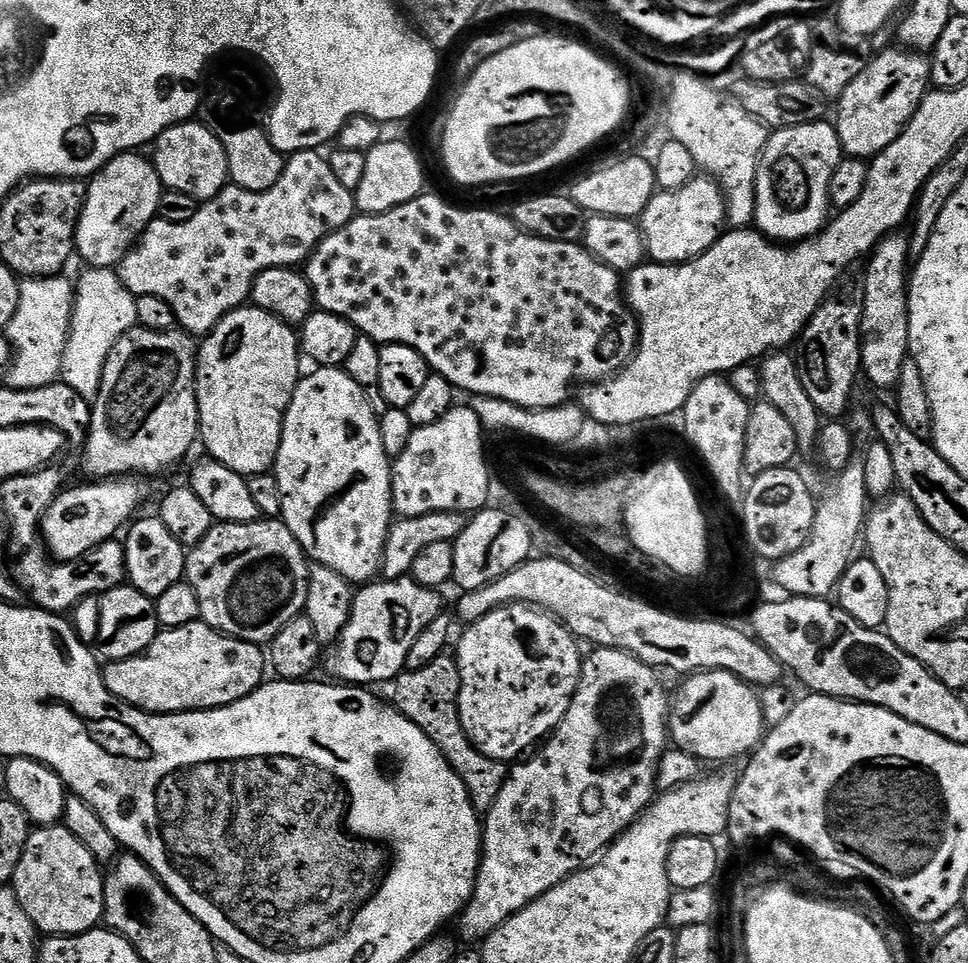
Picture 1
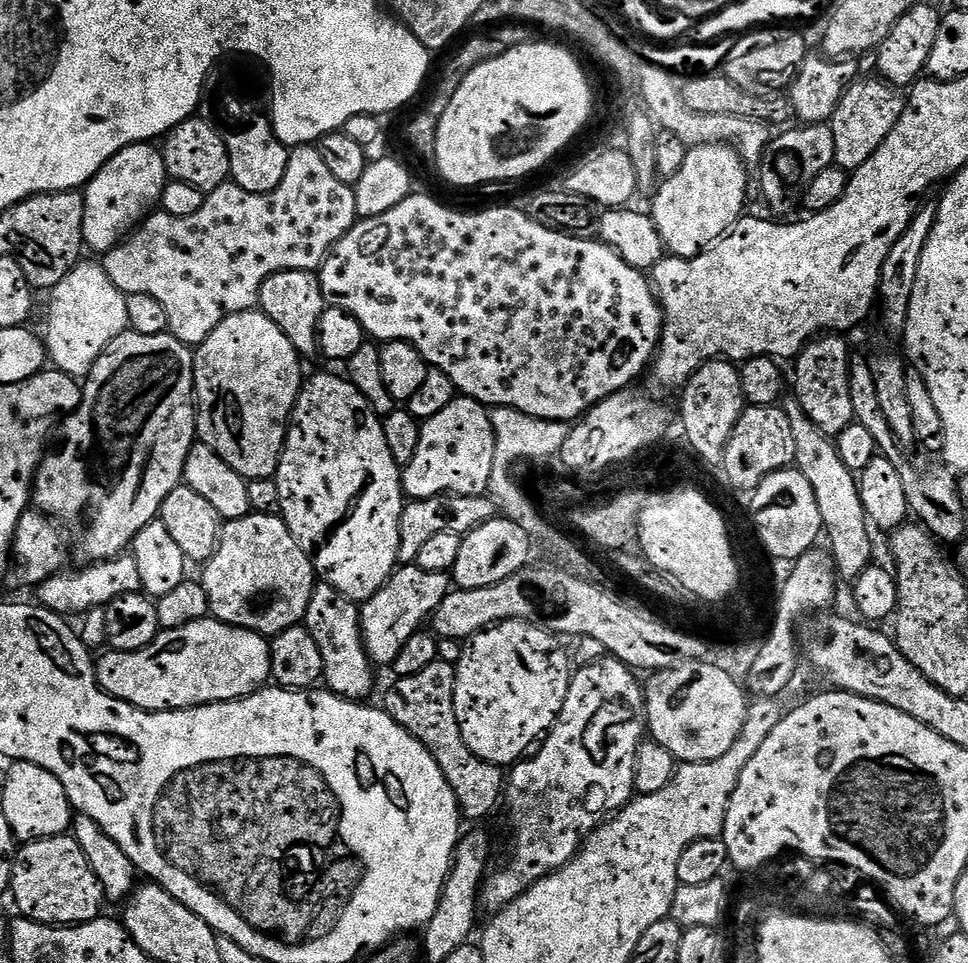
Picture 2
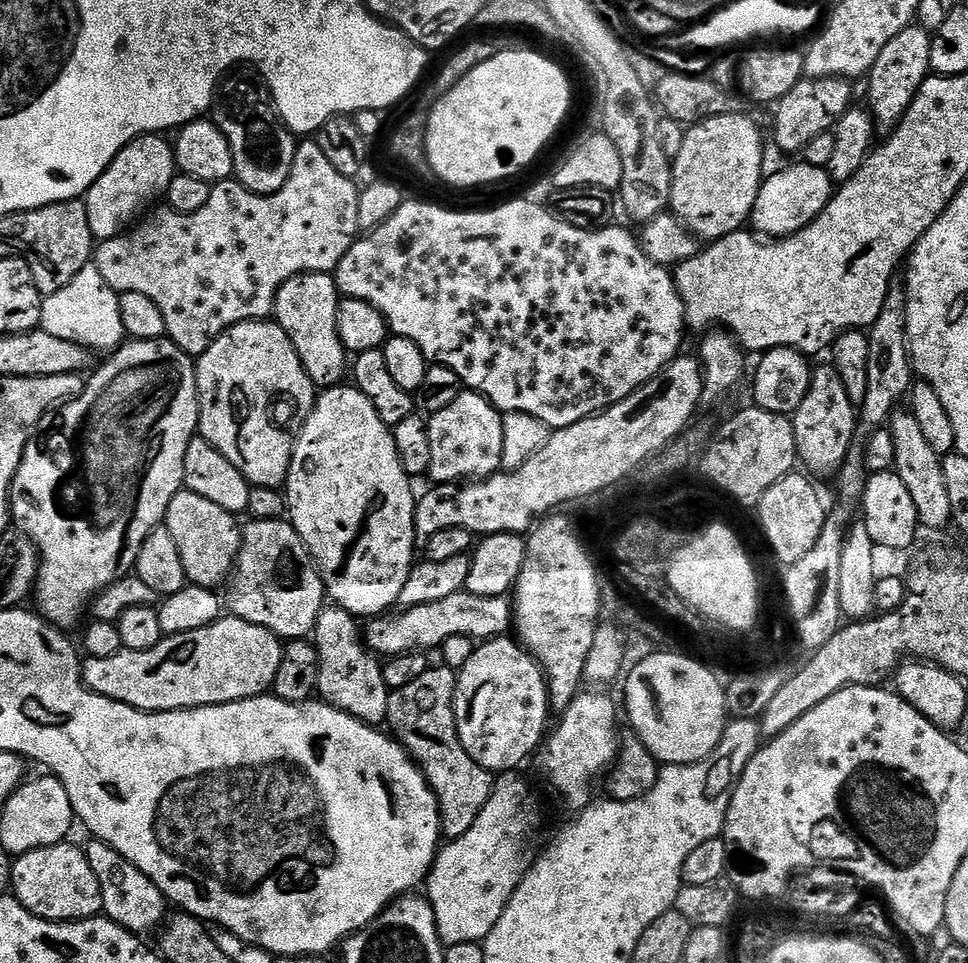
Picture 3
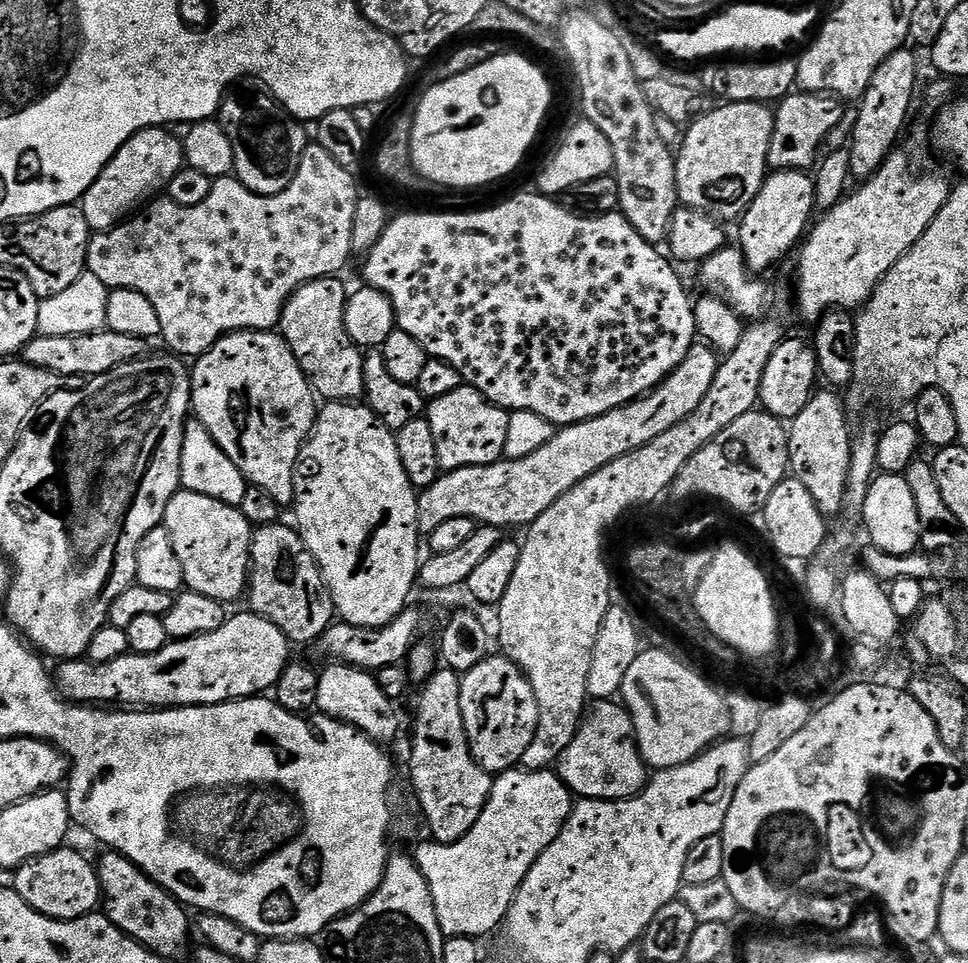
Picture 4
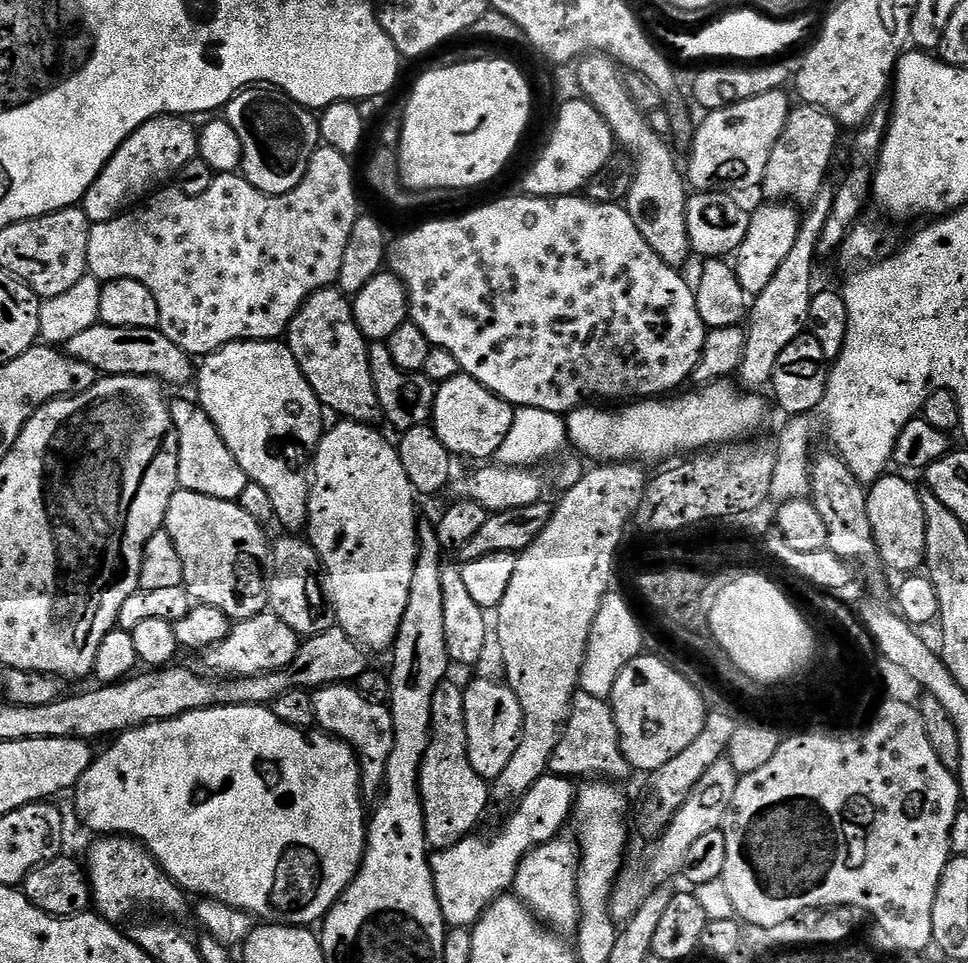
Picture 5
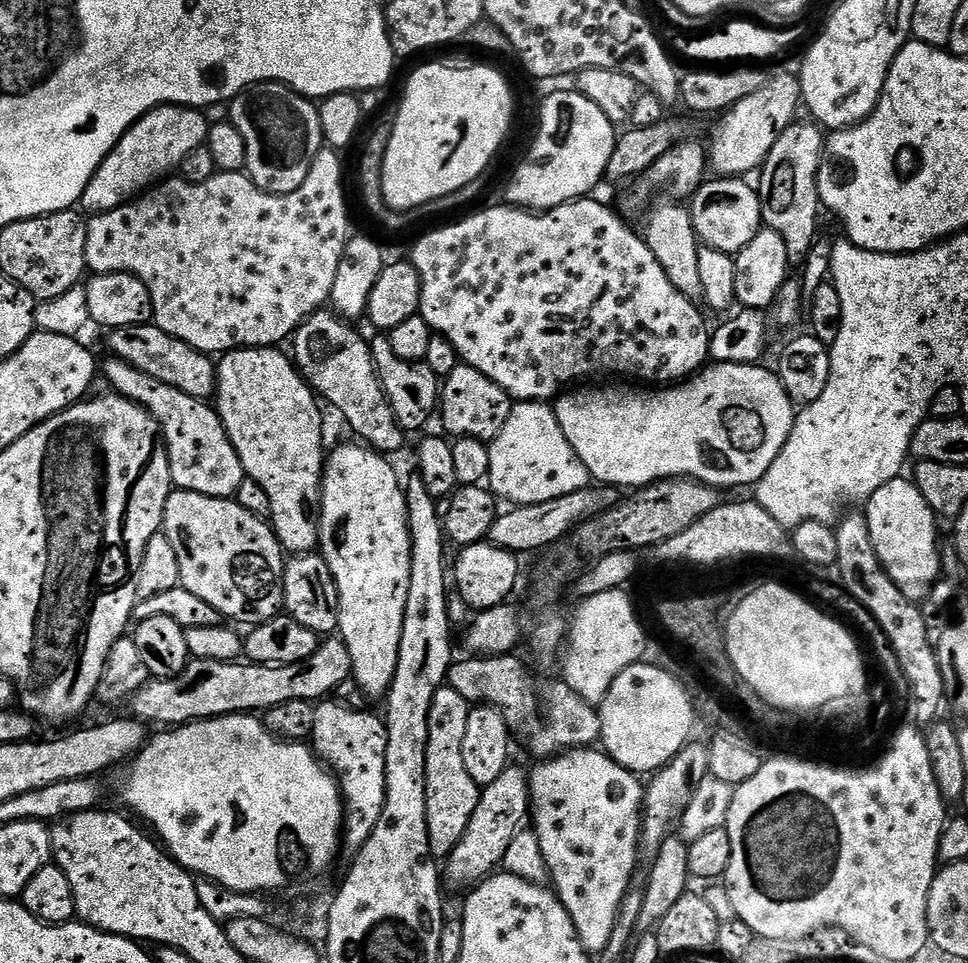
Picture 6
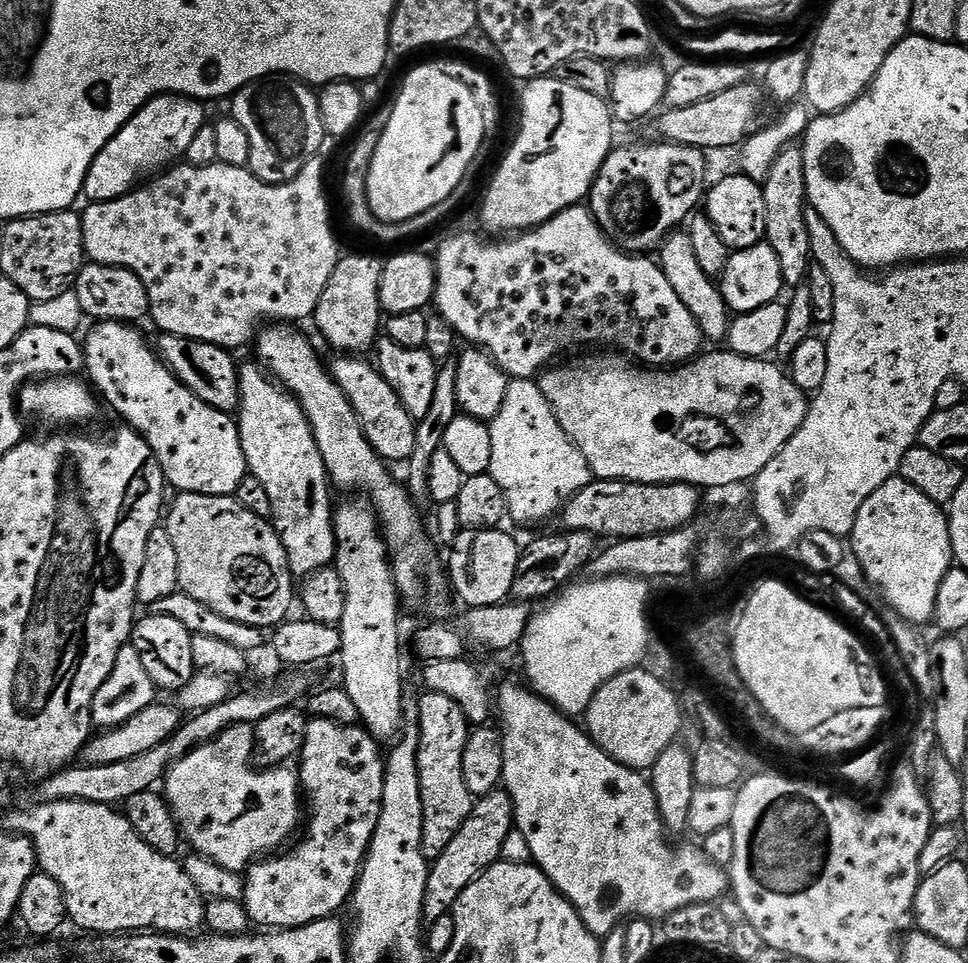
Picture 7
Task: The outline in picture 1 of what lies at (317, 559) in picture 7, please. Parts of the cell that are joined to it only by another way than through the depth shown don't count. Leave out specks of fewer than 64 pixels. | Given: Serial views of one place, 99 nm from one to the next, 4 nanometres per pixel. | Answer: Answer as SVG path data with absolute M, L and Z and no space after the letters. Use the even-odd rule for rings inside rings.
M255 306L236 308L203 337L196 358L196 401L200 415L199 439L211 459L222 462L245 478L269 471L276 463L284 429L284 411L302 379L302 353L293 325Z

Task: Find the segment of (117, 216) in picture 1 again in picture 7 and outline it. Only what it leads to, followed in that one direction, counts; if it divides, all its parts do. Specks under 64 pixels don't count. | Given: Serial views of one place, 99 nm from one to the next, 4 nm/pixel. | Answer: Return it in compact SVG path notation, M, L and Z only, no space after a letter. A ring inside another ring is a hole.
M157 94L147 104L135 109L114 138L110 138L100 153L92 158L90 170L84 173L83 199L101 204L124 196L141 182L187 157L190 141L206 122L204 108L201 101L187 94Z

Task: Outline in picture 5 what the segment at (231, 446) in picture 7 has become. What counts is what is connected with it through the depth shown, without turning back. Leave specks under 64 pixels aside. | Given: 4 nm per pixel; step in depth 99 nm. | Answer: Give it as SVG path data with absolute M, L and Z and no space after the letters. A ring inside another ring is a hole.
M195 399L171 401L172 421L178 434L179 487L186 492L206 494L210 498L239 501L242 490L250 483L248 475L238 466L238 458L230 454L230 446L218 434L214 422L202 410Z

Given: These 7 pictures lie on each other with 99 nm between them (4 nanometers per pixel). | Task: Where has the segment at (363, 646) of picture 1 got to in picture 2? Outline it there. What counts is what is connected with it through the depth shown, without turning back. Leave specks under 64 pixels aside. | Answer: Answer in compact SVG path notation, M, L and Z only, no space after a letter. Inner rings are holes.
M416 563L397 567L392 576L360 610L360 629L364 635L364 648L373 665L390 666L398 658L398 650L406 641L425 627L426 621L450 591L450 576L446 572L422 570ZM449 584L449 585L448 585Z

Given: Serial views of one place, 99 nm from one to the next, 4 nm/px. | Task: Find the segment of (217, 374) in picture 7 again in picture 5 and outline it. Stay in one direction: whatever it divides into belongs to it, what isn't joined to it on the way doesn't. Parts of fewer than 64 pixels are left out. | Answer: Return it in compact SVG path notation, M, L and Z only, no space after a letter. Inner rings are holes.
M97 322L90 330L82 330L82 334L70 338L66 351L78 358L78 362L86 362L86 366L104 376L153 376L165 386L191 385L194 380L193 357L174 346L174 342L170 342L159 328L110 326Z

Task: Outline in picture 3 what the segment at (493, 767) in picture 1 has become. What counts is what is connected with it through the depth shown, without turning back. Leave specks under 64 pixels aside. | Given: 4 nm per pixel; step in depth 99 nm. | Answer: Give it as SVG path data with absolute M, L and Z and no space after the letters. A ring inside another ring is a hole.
M430 666L426 674L422 674L414 682L409 682L401 688L391 689L388 693L388 718L387 727L391 735L402 745L405 752L416 761L417 768L426 778L430 790L436 795L436 801L440 807L440 831L448 840L457 840L474 822L478 819L478 814L482 814L482 806L492 793L494 783L493 773L478 766L470 754L462 746L458 738L456 729L456 677L457 673L453 669L445 666Z

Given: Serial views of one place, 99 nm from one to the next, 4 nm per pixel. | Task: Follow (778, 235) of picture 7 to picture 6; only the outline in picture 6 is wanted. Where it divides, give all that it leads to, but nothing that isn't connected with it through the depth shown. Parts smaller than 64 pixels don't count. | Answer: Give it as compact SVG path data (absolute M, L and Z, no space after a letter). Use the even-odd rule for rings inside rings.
M794 122L786 130L782 130L778 142L774 142L770 154L764 159L758 172L758 177L760 176L758 191L760 193L763 227L773 228L782 238L782 242L786 242L786 254L789 261L796 266L803 265L811 248L818 241L816 231L820 228L819 216L820 212L822 213L820 195L818 194L818 166L824 157L826 139L825 129L821 128L819 124L815 122L800 123Z

